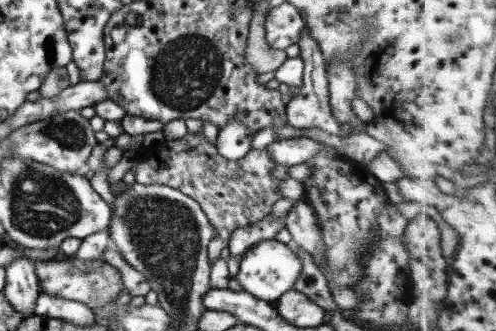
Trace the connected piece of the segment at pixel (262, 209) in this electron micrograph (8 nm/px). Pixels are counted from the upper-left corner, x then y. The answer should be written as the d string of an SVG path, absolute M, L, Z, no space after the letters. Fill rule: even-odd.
M187 133L179 140L165 138L162 144L156 144L149 152L144 148L141 152L143 158L129 170L136 172L134 181L143 185L168 185L197 201L209 224L216 229L216 236L208 245L211 261L219 258L221 249L228 247L231 234L236 229L265 218L273 205L283 198L280 194L282 181L272 174L276 163L265 148L251 149L241 160L229 161L219 154L217 145L205 139L203 133Z

